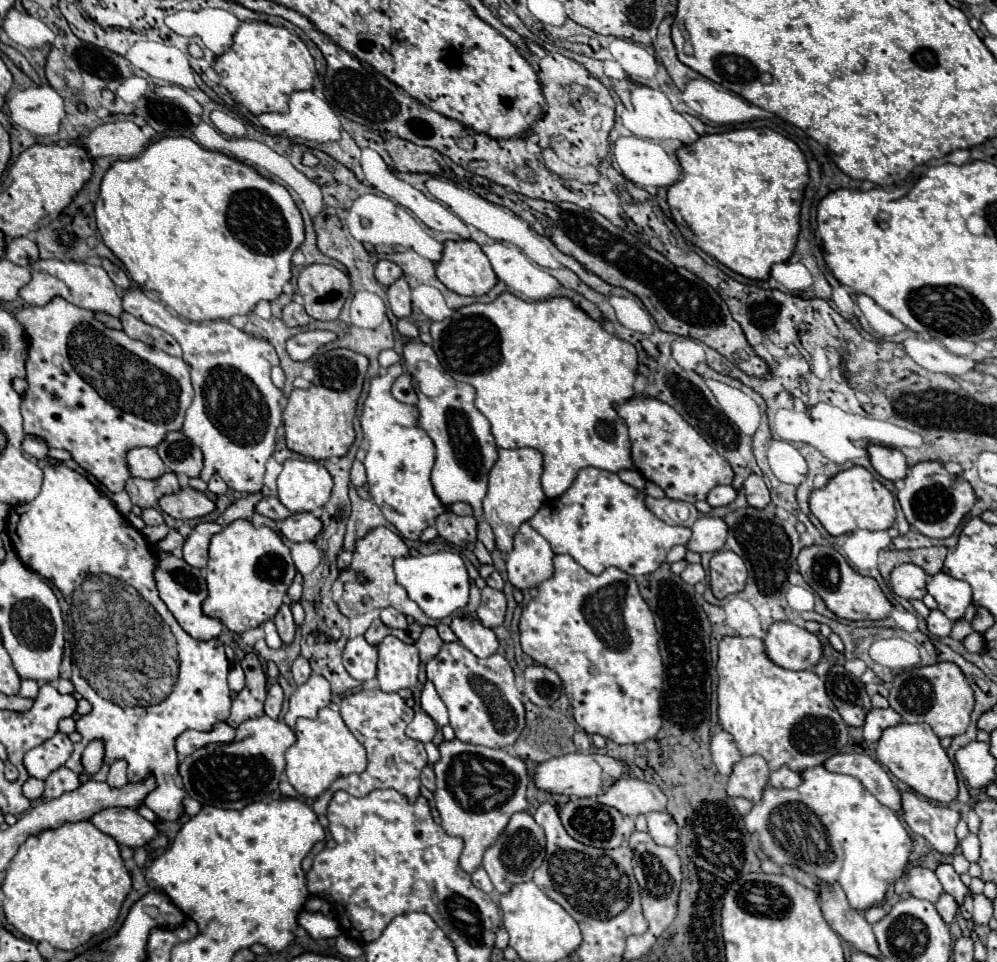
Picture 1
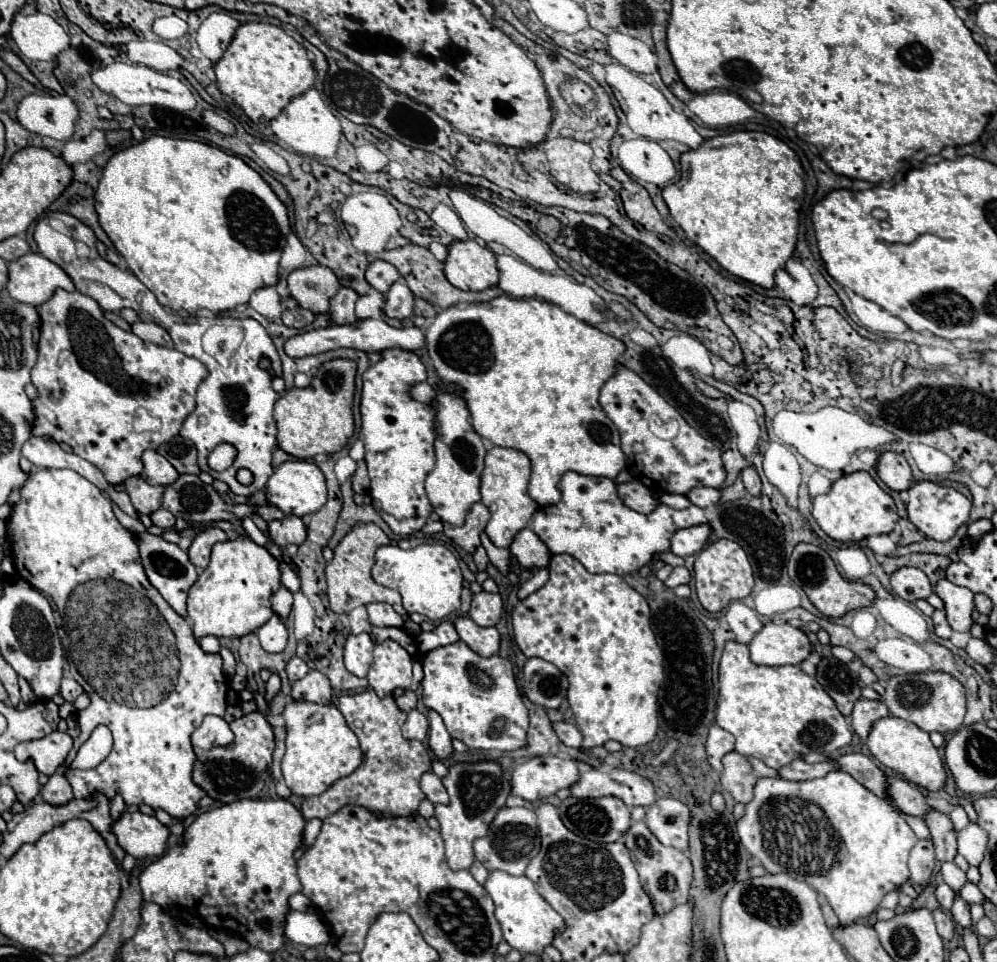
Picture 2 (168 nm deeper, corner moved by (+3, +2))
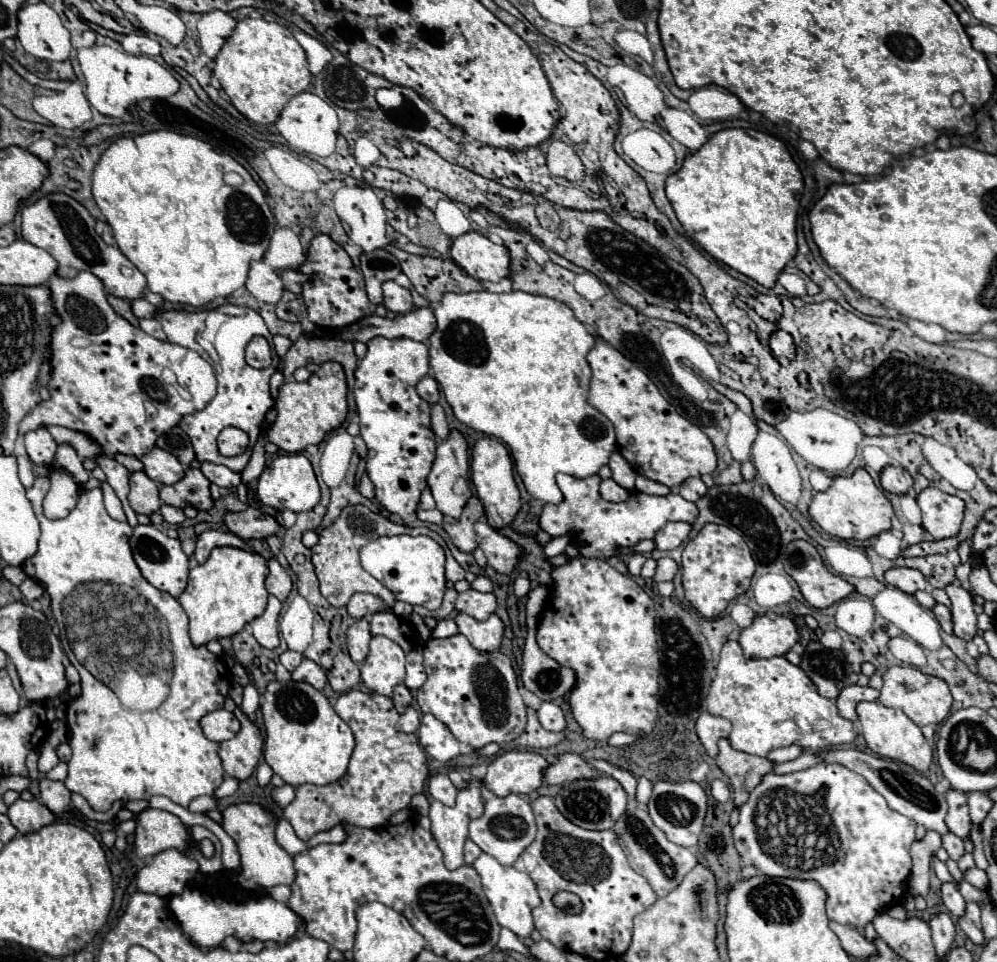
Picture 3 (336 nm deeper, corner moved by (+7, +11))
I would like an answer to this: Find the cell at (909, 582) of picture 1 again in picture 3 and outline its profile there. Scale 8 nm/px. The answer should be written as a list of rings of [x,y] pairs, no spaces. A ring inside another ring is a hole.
[[[893,567],[885,573],[885,579],[889,585],[901,589],[903,593],[915,593],[919,589],[927,589],[927,581],[925,577],[917,571],[917,569],[909,569],[909,567]]]

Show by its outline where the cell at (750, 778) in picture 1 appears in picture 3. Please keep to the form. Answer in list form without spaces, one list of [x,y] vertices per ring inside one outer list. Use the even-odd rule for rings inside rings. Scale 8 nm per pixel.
[[[727,739],[719,741],[717,765],[733,785],[735,809],[739,809],[749,799],[749,793],[761,783],[761,777],[773,769],[769,759],[737,751],[729,745]]]

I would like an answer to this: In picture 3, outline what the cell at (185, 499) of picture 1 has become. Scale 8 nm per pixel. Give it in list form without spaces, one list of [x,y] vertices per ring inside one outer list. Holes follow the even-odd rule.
[[[187,469],[185,477],[175,485],[161,485],[159,497],[165,505],[173,505],[179,509],[191,505],[199,511],[205,511],[213,505],[209,493],[209,481],[199,469]]]

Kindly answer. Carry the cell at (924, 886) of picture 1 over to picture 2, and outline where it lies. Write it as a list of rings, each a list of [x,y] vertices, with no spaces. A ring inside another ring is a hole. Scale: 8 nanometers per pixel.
[[[945,882],[939,884],[939,886],[935,888],[935,898],[939,900],[939,904],[941,904],[943,910],[949,910],[949,908],[951,908],[951,904],[953,904],[953,896],[955,896],[955,890],[949,888]]]

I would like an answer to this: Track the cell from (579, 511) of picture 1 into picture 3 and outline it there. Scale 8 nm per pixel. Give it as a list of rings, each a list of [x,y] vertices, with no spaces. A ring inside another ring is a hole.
[[[557,475],[557,485],[565,495],[565,501],[559,505],[545,505],[541,513],[541,527],[551,537],[561,537],[565,533],[573,533],[577,541],[585,541],[587,547],[581,547],[583,557],[595,557],[595,559],[609,559],[615,555],[615,547],[631,547],[643,539],[653,539],[655,531],[661,529],[667,521],[685,521],[693,523],[697,517],[697,505],[691,501],[685,501],[681,495],[665,495],[665,497],[653,497],[645,493],[633,493],[623,503],[609,503],[603,501],[599,495],[599,475],[591,475],[587,479],[575,479],[571,475]]]

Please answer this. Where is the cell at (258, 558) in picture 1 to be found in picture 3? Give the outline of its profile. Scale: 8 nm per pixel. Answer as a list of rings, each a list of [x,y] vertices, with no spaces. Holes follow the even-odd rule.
[[[233,547],[213,549],[205,565],[193,567],[189,571],[187,587],[179,595],[179,603],[189,617],[189,635],[193,645],[201,647],[213,639],[231,637],[239,633],[249,621],[259,617],[265,611],[269,597],[265,589],[267,573],[267,561],[261,555]]]

